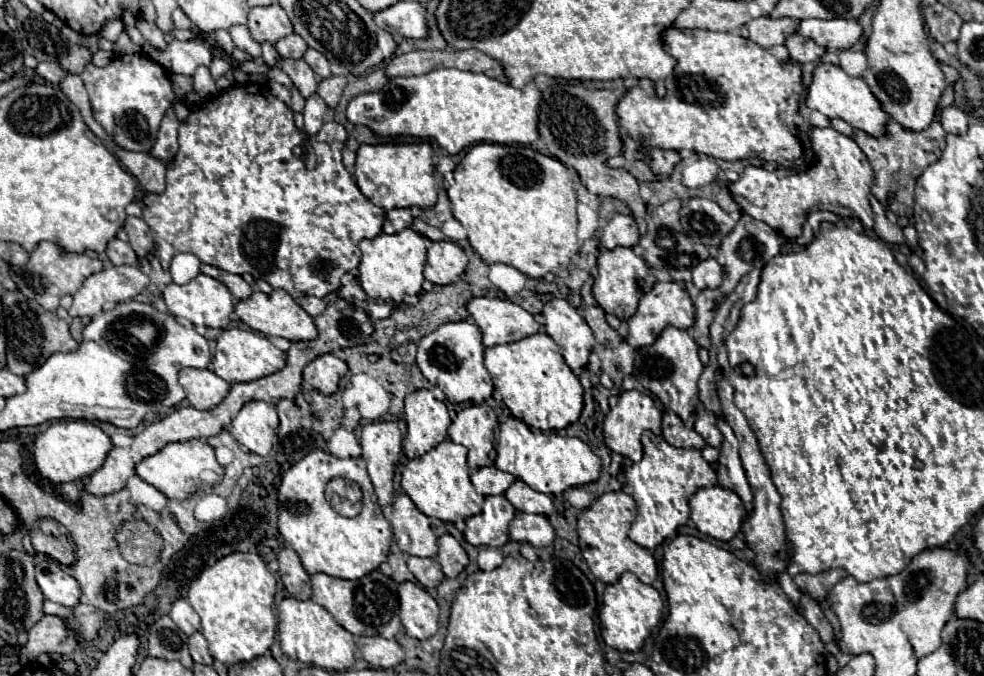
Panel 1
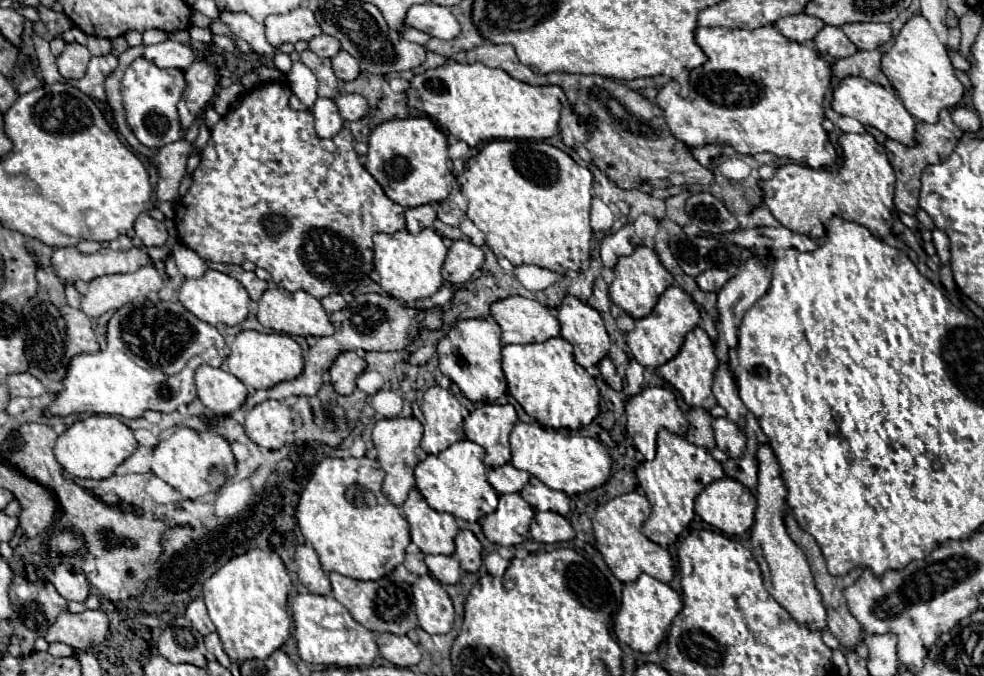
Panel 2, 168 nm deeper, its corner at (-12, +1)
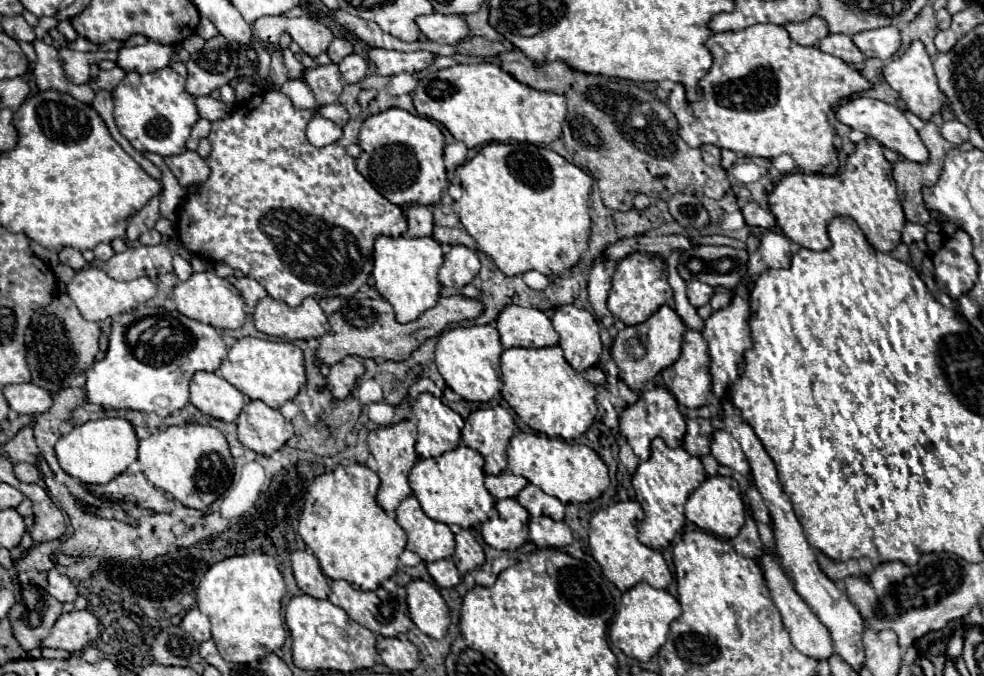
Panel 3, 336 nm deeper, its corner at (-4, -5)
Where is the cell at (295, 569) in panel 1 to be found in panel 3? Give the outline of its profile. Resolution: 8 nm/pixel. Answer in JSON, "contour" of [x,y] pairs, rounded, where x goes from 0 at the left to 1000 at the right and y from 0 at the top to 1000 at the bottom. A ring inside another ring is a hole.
{"contour":[[[315,815],[297,818],[297,845],[299,845],[301,862],[307,877],[321,883],[321,886],[333,886],[335,859],[333,859],[333,854],[327,851],[323,827]]]}

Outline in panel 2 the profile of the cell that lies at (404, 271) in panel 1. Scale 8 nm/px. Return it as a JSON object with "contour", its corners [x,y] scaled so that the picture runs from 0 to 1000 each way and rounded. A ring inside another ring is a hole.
{"contour":[[[413,339],[402,345],[382,345],[380,348],[380,398],[386,404],[386,425],[413,448],[439,439],[451,419],[447,398],[453,383],[453,362],[441,339],[431,339],[425,348],[415,345]]]}

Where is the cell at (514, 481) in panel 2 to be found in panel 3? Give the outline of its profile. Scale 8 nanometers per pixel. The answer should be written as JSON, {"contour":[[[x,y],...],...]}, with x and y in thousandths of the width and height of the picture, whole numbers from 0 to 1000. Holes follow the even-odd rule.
{"contour":[[[510,697],[506,703],[494,703],[492,714],[494,714],[494,723],[498,726],[498,732],[504,738],[524,735],[537,717],[537,712],[533,706],[526,706],[518,697]]]}

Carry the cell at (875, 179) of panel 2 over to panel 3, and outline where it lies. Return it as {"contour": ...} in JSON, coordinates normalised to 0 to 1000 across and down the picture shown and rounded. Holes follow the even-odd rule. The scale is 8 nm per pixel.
{"contour":[[[884,203],[870,212],[868,223],[860,235],[856,256],[819,259],[815,253],[809,253],[797,259],[780,288],[780,303],[785,318],[789,321],[791,336],[801,354],[827,371],[841,368],[839,336],[852,318],[866,321],[880,348],[882,359],[896,374],[907,371],[915,359],[915,342],[921,330],[911,288],[911,271],[907,265],[904,241],[896,229],[896,214]]]}

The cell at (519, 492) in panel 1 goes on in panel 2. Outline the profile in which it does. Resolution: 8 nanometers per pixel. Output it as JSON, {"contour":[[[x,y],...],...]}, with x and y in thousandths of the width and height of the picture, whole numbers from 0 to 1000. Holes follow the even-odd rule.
{"contour":[[[541,706],[533,723],[528,726],[528,732],[539,744],[539,750],[547,753],[547,756],[565,756],[569,762],[577,762],[577,732],[565,723],[555,720],[551,712],[547,712],[545,706]]]}

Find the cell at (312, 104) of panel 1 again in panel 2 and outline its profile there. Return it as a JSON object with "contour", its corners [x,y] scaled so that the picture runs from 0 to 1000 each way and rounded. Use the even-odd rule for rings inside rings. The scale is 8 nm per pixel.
{"contour":[[[323,143],[321,152],[319,152],[319,158],[317,158],[317,170],[319,170],[321,197],[327,206],[333,206],[333,203],[341,200],[350,188],[350,176],[346,173],[339,146],[327,146],[327,143]]]}

